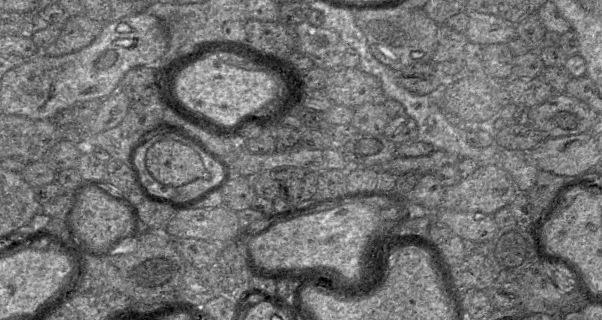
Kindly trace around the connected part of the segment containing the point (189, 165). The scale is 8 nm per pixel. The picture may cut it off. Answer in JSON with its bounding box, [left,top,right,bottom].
[146,139,205,187]

